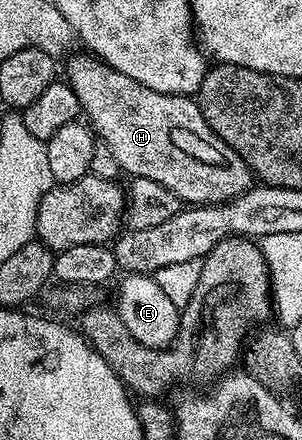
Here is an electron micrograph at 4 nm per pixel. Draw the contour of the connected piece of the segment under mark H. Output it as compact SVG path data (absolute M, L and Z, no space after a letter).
M84 54L69 68L67 83L79 98L84 119L98 140L107 142L126 177L151 178L167 186L189 206L224 204L242 196L254 183L248 166L207 126L193 96L159 94L92 54Z

